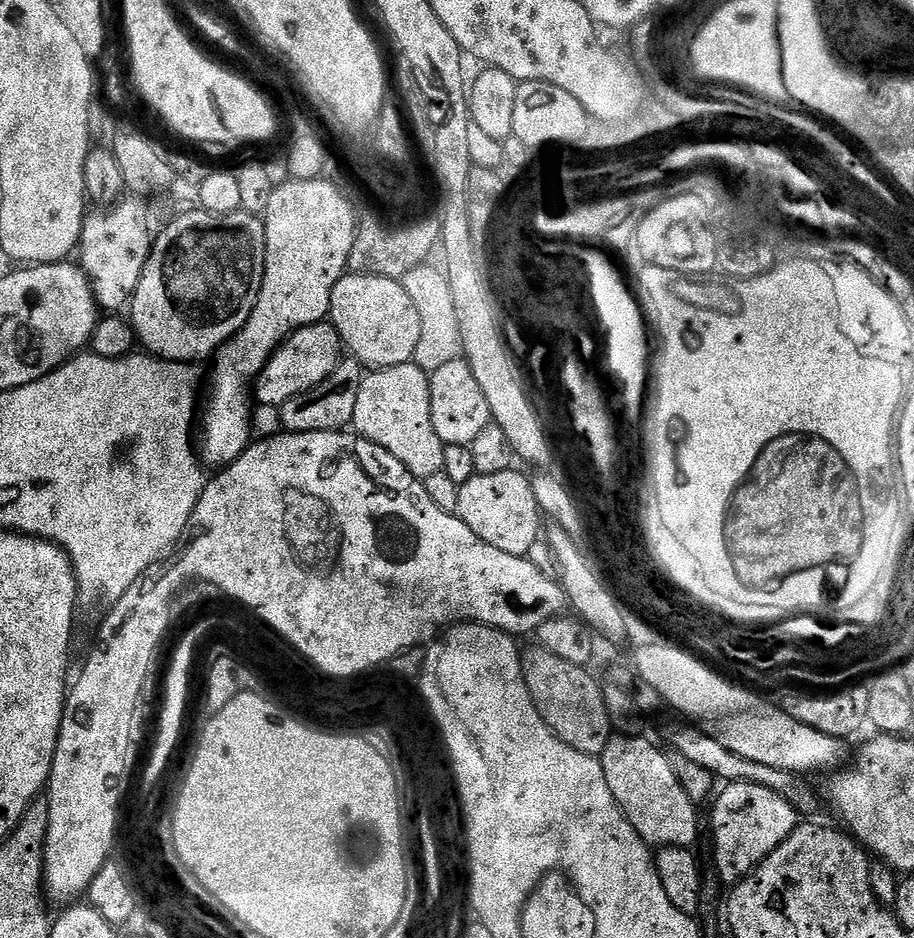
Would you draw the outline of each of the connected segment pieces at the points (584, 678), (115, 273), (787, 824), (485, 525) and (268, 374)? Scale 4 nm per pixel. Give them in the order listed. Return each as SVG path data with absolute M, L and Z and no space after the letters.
M540 654L532 668L530 664L527 669L526 679L532 692L532 701L536 703L536 709L542 714L552 733L562 742L566 742L566 746L599 758L603 756L614 733L610 714L606 714L601 681L596 681L588 671L587 667L579 668L570 662Z
M124 198L119 204L111 205L109 212L112 213L109 216L89 215L84 221L78 245L78 264L92 283L92 293L96 295L97 305L105 313L119 313L120 307L123 304L125 307L131 301L152 247L164 231L164 212L152 203L156 202L148 198Z
M748 781L725 783L715 793L714 803L711 808L712 856L716 859L717 874L728 883L728 886L739 884L749 872L753 872L798 826L798 813L796 809L792 808L786 798L779 796L774 790L767 789L766 786L754 785Z
M502 470L502 474L476 474L470 482L460 485L458 510L460 517L482 542L503 550L506 554L527 556L536 540L541 539L540 520L542 513L538 498L532 489L532 481L519 470Z
M331 322L311 324L293 332L268 359L268 365L254 381L254 400L257 405L279 406L290 398L317 388L337 368L342 359L338 330Z

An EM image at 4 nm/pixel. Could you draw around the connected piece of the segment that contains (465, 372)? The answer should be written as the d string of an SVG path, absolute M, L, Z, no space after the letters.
M463 358L446 362L446 366L430 373L428 385L430 386L430 418L434 422L434 434L442 438L444 445L471 446L474 438L478 438L478 434L482 434L482 430L486 430L486 426L493 423L490 402L486 402L486 394L482 394L482 386L478 386L474 373Z

